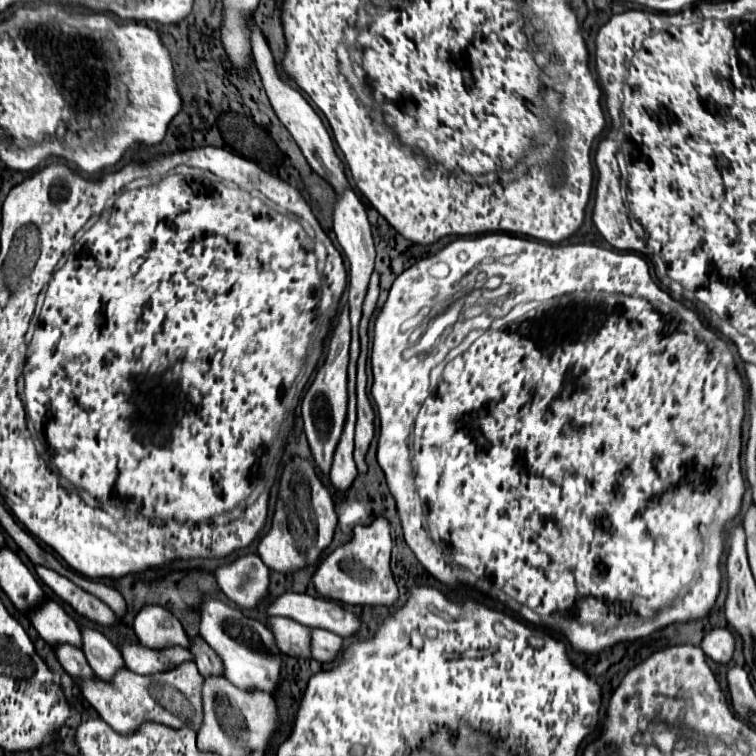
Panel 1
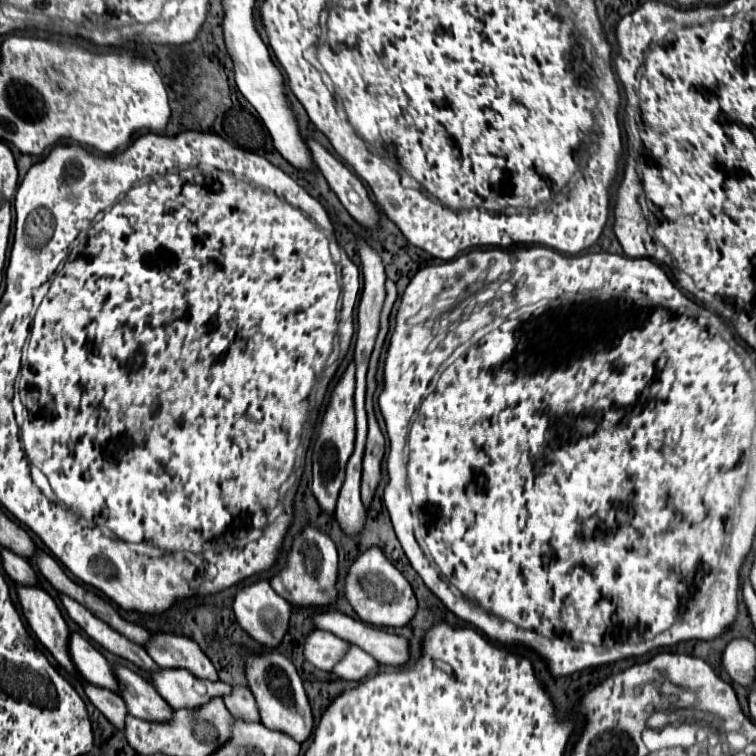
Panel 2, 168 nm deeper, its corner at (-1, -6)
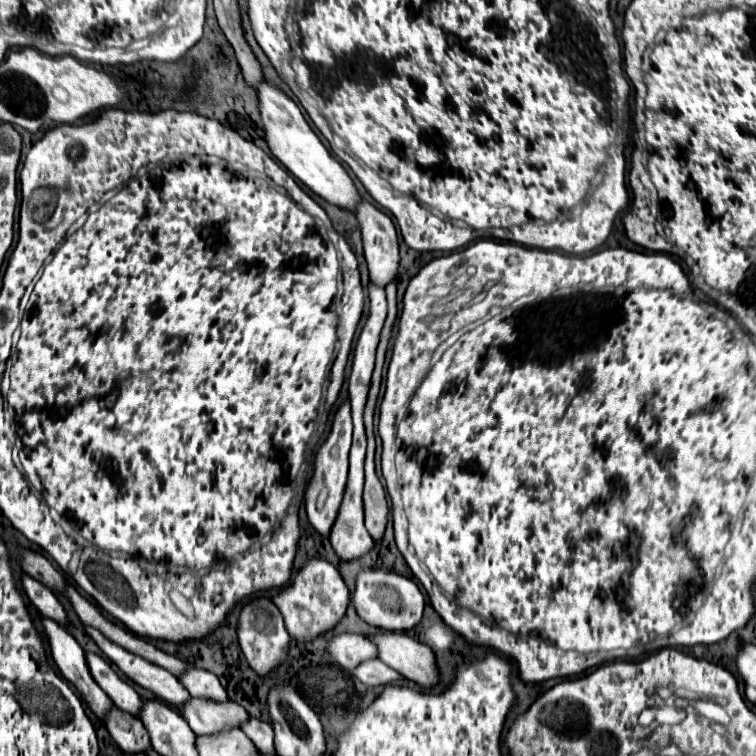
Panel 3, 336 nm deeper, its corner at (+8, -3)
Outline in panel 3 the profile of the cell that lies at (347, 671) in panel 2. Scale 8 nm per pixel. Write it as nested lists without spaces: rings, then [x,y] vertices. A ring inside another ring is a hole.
[[[374,658],[374,660],[364,660],[360,662],[354,670],[352,676],[356,676],[362,684],[366,686],[384,686],[388,682],[394,682],[398,678],[402,678],[398,672],[394,672],[390,666],[386,666],[382,660]]]

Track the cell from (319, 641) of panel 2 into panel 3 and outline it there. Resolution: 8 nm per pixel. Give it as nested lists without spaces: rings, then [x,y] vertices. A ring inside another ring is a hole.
[[[336,634],[328,640],[328,654],[344,668],[352,670],[362,660],[376,658],[376,648],[362,634]]]

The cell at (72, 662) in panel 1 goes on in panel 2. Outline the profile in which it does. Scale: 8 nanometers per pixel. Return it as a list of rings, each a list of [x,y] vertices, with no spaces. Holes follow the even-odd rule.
[[[87,683],[85,685],[85,693],[91,699],[91,703],[119,729],[123,731],[123,719],[127,717],[127,707],[123,707],[123,699],[119,699],[119,695],[115,695],[109,689],[101,689],[97,685]]]

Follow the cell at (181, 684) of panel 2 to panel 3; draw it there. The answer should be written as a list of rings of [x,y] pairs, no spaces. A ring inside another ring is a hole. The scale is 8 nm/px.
[[[190,696],[182,706],[178,706],[182,718],[190,724],[194,734],[214,734],[228,726],[238,726],[246,720],[246,710],[234,700],[206,700]]]

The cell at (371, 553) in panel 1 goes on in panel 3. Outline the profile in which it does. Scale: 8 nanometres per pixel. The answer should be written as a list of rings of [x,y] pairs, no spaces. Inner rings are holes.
[[[362,568],[358,572],[352,604],[364,622],[388,632],[406,632],[414,628],[424,612],[424,596],[420,588],[412,580],[380,568]]]

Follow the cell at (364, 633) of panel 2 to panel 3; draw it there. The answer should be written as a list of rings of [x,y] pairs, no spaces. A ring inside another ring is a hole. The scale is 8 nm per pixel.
[[[404,632],[368,634],[378,648],[378,658],[404,678],[430,688],[438,682],[438,670],[432,650]]]

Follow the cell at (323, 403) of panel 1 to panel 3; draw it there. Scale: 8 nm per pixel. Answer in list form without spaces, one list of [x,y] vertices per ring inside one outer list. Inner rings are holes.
[[[344,400],[332,420],[332,428],[324,444],[316,450],[314,454],[314,472],[308,482],[304,500],[306,500],[306,514],[310,524],[322,534],[330,534],[330,524],[334,524],[334,516],[338,514],[338,504],[342,502],[342,492],[346,486],[346,476],[348,476],[348,450],[352,442],[352,418],[350,418],[350,402]]]

